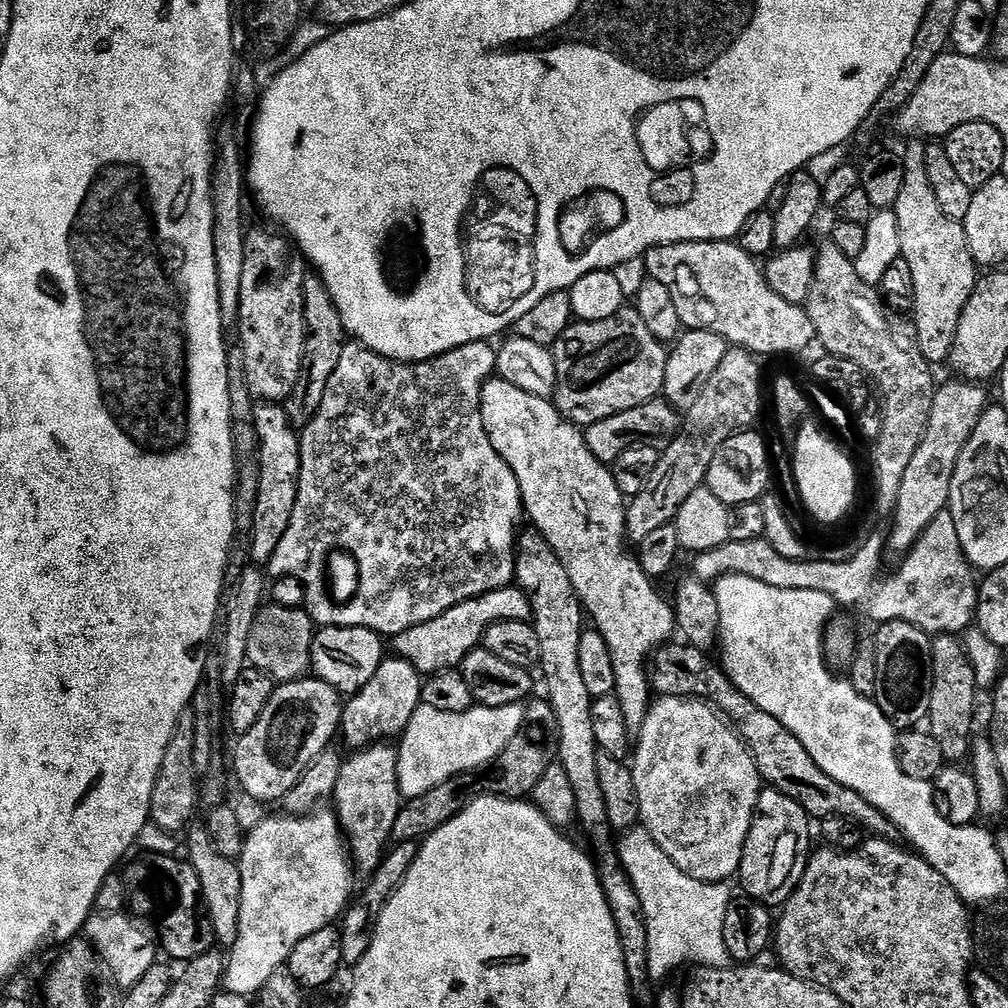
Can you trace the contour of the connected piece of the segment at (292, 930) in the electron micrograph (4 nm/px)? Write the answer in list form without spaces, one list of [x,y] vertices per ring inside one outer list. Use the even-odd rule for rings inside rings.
[[[317,810],[300,815],[279,814],[280,816],[268,816],[252,833],[250,831],[247,833],[244,849],[242,849],[238,859],[240,873],[242,874],[242,910],[240,911],[240,922],[238,924],[238,938],[226,956],[223,987],[227,991],[233,992],[234,994],[242,994],[249,998],[255,997],[262,990],[262,986],[266,986],[266,981],[270,979],[270,974],[274,974],[274,970],[278,970],[287,965],[294,946],[298,946],[298,942],[302,942],[302,938],[307,938],[308,935],[316,933],[317,930],[335,925],[349,907],[350,901],[354,896],[354,891],[352,892],[354,865],[350,859],[344,832],[340,829],[339,818],[336,816],[335,811],[324,811]]]

